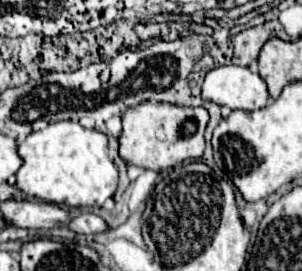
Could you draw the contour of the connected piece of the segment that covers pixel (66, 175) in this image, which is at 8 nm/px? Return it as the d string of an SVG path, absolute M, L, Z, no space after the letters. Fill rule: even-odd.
M38 118L32 132L21 142L19 154L23 164L17 172L17 188L45 202L65 204L71 208L103 206L117 190L117 168L107 154L107 136L87 130L79 122Z

